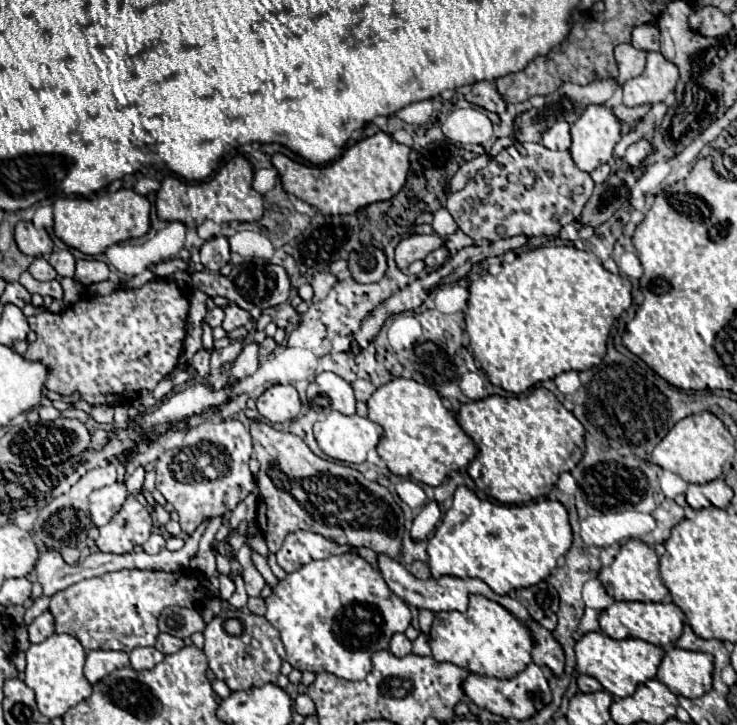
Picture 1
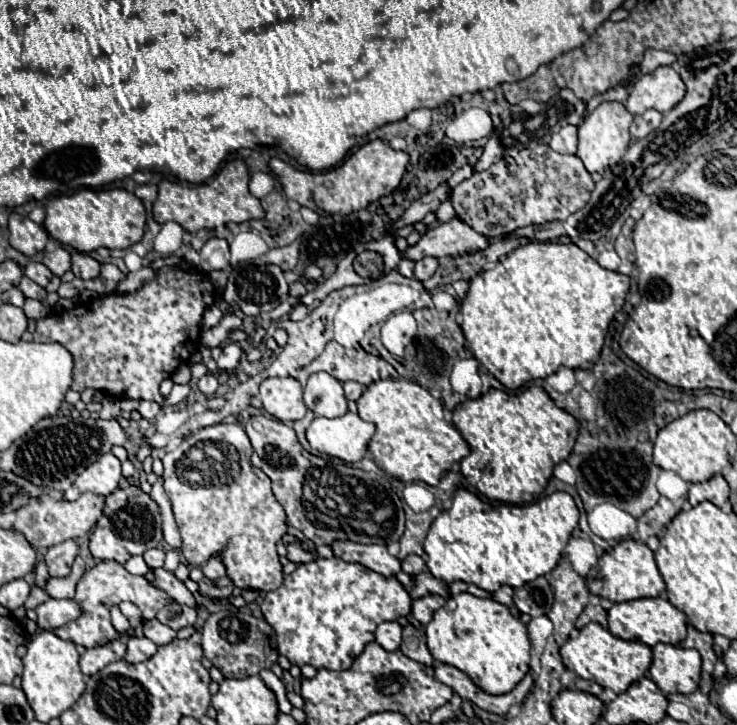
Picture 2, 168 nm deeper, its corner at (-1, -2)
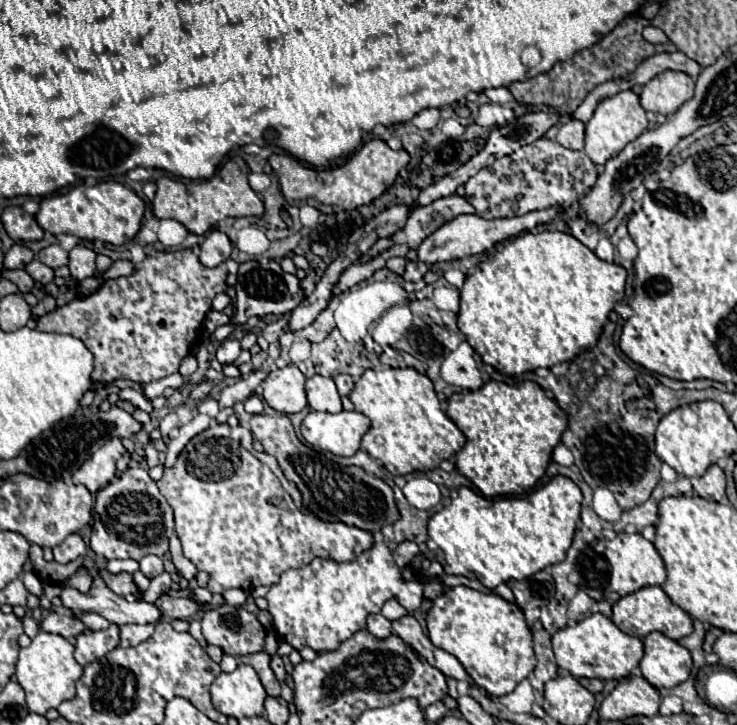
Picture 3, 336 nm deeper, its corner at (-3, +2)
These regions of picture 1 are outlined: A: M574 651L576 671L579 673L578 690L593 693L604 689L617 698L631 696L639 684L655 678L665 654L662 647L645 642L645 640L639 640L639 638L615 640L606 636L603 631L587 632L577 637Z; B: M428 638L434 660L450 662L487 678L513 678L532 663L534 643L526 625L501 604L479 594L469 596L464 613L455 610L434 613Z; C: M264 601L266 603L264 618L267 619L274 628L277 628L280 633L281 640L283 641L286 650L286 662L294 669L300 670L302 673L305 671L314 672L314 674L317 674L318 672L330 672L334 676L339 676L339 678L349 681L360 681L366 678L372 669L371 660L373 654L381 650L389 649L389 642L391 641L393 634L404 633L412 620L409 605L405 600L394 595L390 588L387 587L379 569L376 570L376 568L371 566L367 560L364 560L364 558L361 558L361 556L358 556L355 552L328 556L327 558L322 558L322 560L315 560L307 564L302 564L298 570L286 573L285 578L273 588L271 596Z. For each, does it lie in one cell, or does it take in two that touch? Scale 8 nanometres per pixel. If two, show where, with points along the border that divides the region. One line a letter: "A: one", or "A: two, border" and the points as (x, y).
A: two, border (579, 673), (591, 675), (604, 688)
B: one
C: one

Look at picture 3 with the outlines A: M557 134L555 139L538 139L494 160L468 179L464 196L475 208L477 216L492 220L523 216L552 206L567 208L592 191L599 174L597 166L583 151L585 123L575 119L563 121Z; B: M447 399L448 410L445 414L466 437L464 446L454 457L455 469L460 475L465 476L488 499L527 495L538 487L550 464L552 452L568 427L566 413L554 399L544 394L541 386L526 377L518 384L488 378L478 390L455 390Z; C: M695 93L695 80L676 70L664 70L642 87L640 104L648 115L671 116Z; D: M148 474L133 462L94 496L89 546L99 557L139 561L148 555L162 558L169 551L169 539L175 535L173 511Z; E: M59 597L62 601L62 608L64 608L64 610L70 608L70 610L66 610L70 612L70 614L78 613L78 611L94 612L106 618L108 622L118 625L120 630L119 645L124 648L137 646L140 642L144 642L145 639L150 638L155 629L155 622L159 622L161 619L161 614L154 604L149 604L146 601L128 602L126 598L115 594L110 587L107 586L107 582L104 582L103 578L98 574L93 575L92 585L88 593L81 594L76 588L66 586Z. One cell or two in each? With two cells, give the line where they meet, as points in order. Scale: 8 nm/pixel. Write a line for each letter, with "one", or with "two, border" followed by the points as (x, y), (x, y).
A: two, border (554, 141), (565, 147), (582, 151)
B: one
C: one
D: one
E: two, border (154, 623), (125, 623), (119, 627)

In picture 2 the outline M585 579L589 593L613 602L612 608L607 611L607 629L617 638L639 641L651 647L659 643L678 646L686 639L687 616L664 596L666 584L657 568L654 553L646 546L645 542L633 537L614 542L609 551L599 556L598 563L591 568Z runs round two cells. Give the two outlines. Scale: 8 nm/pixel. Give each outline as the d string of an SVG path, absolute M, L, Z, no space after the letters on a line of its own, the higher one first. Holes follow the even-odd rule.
M633 537L614 542L609 551L599 556L598 563L591 568L585 579L589 593L606 598L613 603L663 597L666 592L666 584L657 568L654 553L645 542Z
M665 596L613 603L612 608L607 611L607 629L612 635L624 640L639 641L651 647L659 643L681 645L687 636L687 625L686 614Z

